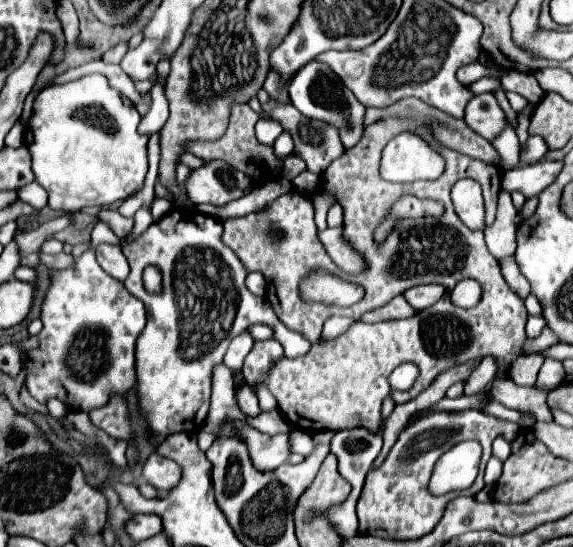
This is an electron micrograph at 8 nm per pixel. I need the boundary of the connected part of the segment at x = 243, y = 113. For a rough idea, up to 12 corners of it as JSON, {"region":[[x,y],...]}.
{"region":[[234,104],[226,134],[182,148],[258,172],[254,186],[280,178],[284,160],[254,136],[259,115]]}

